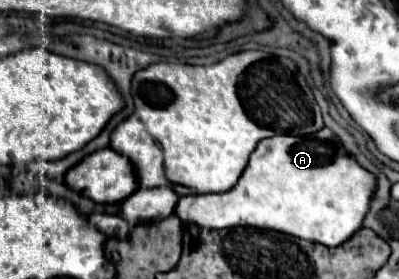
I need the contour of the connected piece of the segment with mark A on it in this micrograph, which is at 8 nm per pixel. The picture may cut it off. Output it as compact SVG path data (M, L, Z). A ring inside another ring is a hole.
M321 129L307 137L295 135L277 135L263 139L241 179L233 189L225 193L209 193L209 195L187 195L179 197L175 205L175 215L183 223L195 223L203 229L225 229L225 227L259 227L259 229L275 229L281 233L289 233L299 239L309 239L321 245L337 247L347 241L355 231L359 231L361 221L369 209L369 201L375 189L375 177L365 171L339 143L339 139L329 131Z

